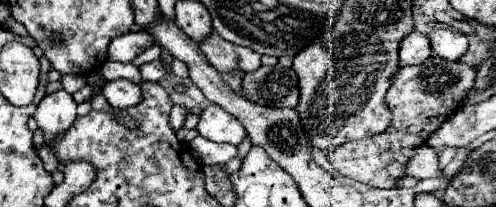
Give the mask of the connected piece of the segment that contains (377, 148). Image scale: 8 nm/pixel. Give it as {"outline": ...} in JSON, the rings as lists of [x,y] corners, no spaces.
{"outline":[[[437,55],[429,57],[421,65],[401,67],[393,75],[393,83],[385,95],[385,103],[391,111],[391,123],[385,133],[365,137],[361,143],[343,143],[333,151],[333,167],[355,181],[361,181],[369,187],[391,189],[395,181],[403,177],[403,165],[411,159],[413,149],[425,143],[425,139],[439,129],[439,125],[455,111],[457,103],[473,87],[475,69],[465,63],[445,61]]]}

